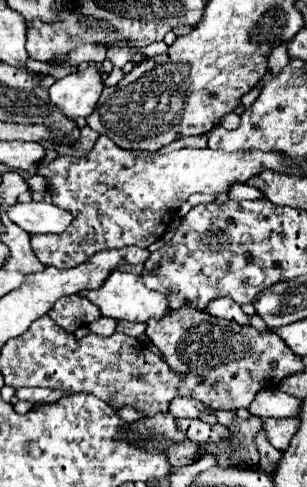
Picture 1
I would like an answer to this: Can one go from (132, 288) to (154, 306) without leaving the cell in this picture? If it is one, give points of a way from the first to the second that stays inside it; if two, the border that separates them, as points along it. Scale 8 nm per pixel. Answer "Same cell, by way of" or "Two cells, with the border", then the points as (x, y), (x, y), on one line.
Same cell, by way of (141, 296)

